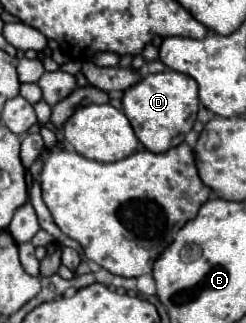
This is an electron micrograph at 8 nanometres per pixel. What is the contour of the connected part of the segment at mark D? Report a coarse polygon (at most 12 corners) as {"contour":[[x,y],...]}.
{"contour":[[148,75],[124,91],[140,143],[164,153],[198,113],[196,81]]}

